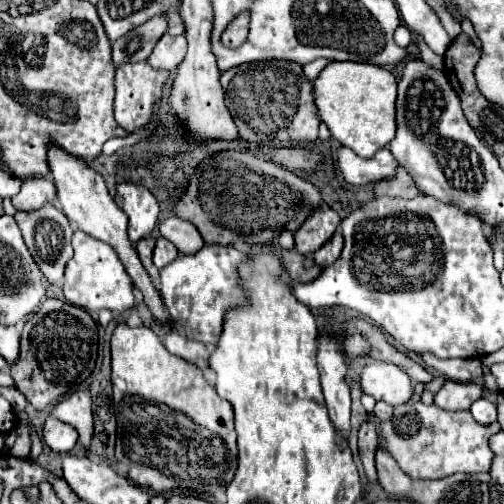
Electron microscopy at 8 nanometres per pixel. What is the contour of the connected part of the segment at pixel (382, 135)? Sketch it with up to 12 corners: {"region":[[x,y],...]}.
{"region":[[331,62],[313,84],[339,144],[373,158],[395,138],[397,80]]}

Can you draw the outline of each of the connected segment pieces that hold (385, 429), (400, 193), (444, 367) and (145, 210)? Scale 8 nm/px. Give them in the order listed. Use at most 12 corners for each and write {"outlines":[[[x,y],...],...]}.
{"outlines":[[[407,402],[379,446],[407,476],[489,472],[497,422]],[[405,168],[397,178],[379,182],[375,196],[415,198],[419,188]],[[431,352],[421,360],[447,380],[475,382],[481,378],[479,358],[443,360]],[[141,182],[117,184],[131,242],[157,228],[157,198]]]}

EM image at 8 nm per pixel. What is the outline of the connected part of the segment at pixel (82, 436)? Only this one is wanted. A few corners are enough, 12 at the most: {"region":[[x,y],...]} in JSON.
{"region":[[89,390],[57,402],[51,414],[79,432],[89,448],[93,410]]}

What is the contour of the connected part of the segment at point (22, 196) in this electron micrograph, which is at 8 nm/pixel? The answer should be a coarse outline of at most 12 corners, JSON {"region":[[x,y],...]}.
{"region":[[45,176],[23,178],[11,200],[17,210],[35,210],[55,200]]}

